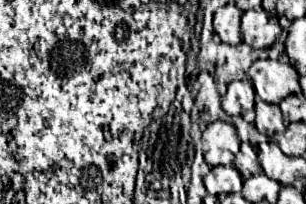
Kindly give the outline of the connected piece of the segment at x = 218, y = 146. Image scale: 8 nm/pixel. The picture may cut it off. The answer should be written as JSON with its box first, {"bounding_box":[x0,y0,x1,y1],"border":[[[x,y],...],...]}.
{"bounding_box":[202,121,240,167],"border":[[[224,121],[210,123],[202,133],[202,149],[210,167],[232,165],[236,153],[240,151],[240,137],[236,135],[236,127]]]}

